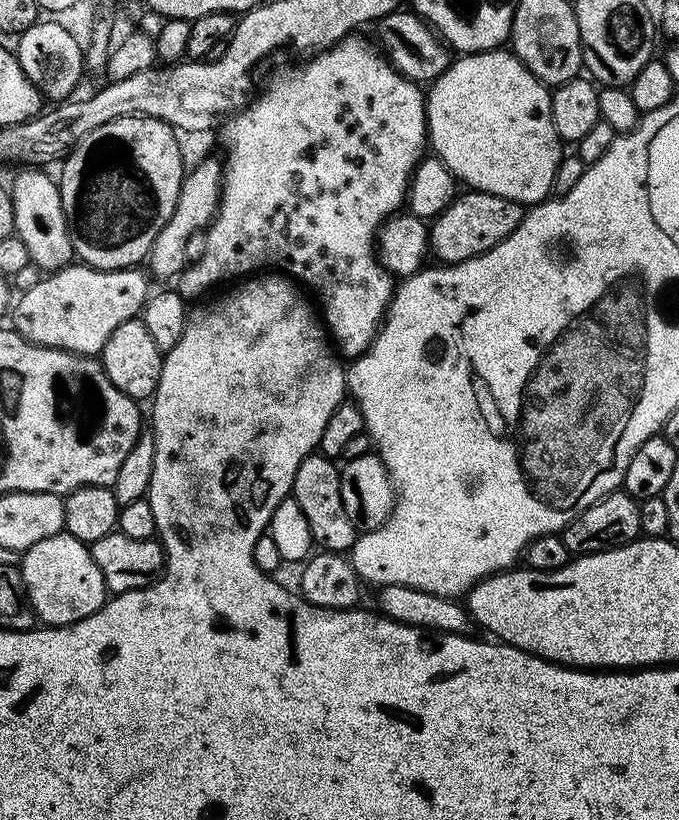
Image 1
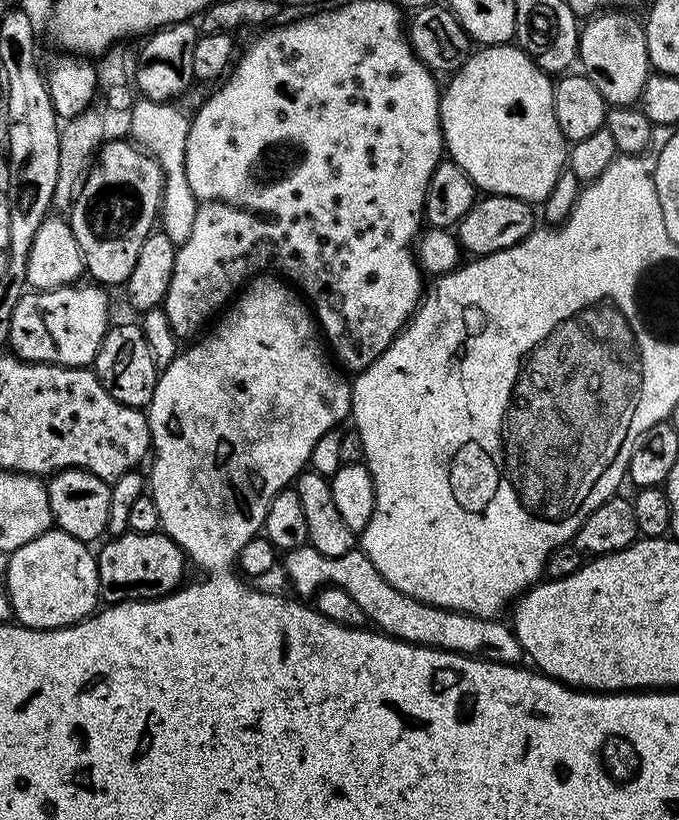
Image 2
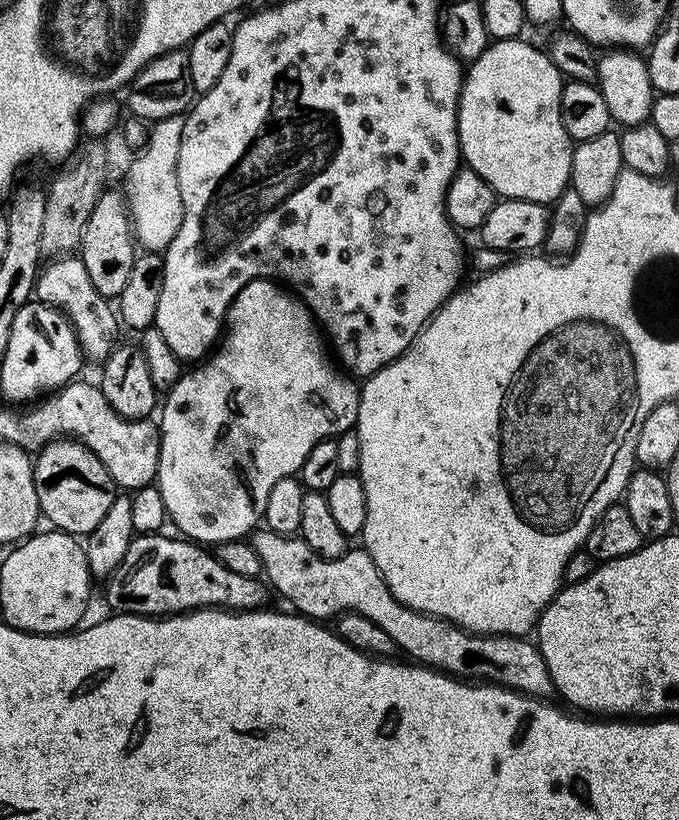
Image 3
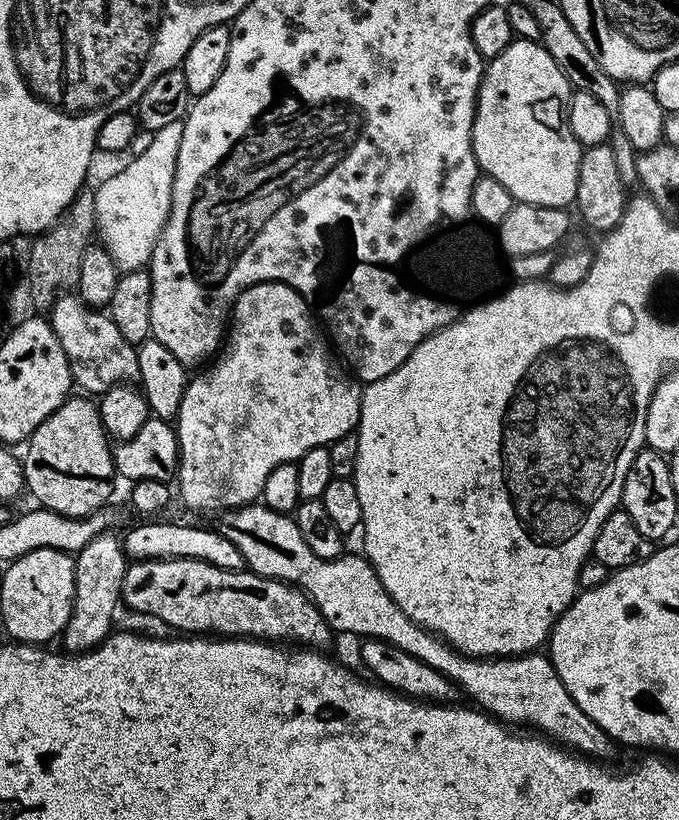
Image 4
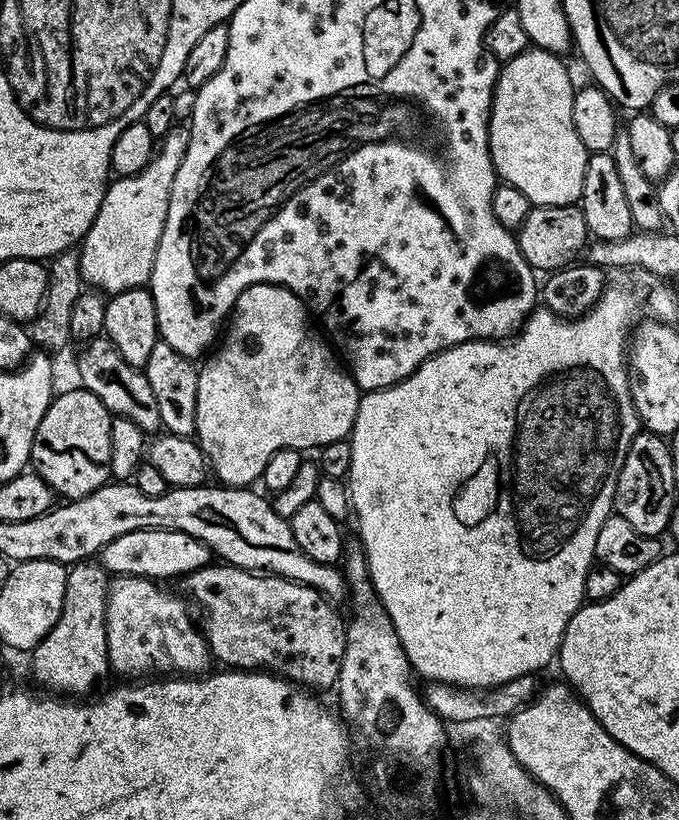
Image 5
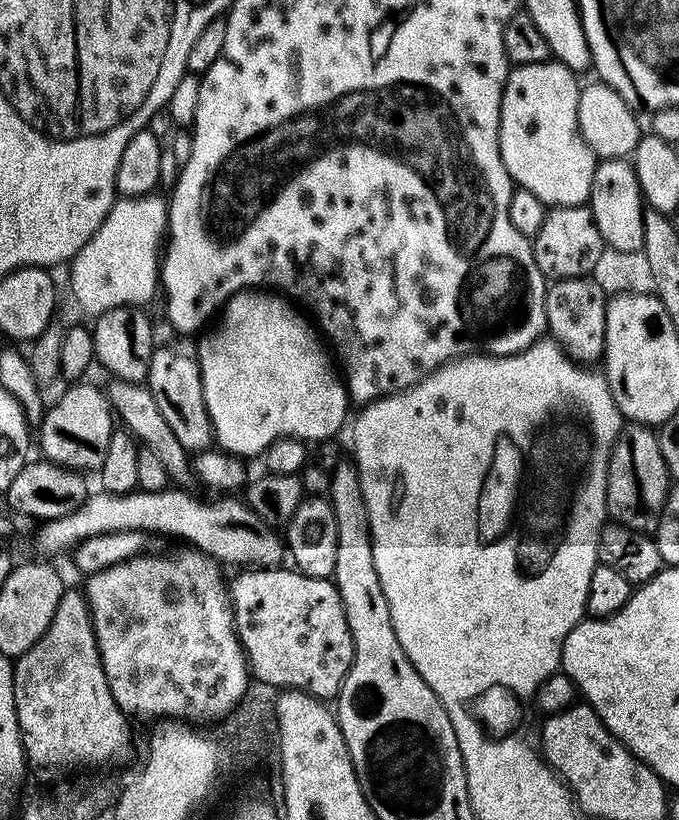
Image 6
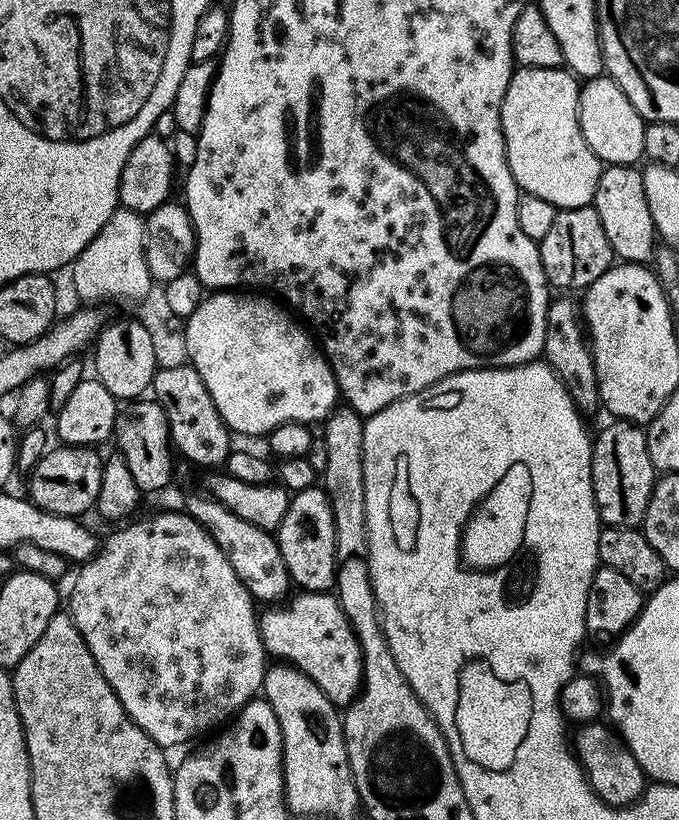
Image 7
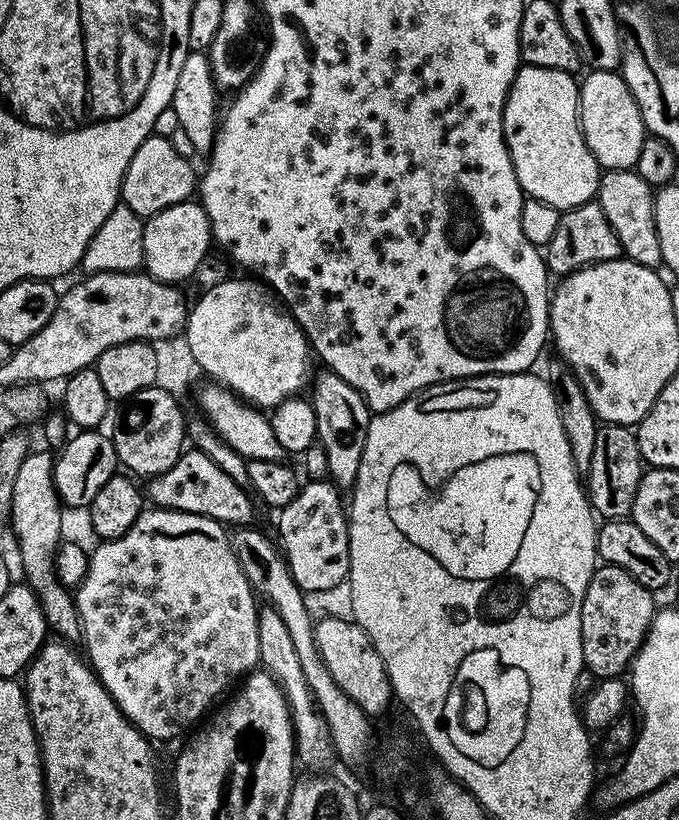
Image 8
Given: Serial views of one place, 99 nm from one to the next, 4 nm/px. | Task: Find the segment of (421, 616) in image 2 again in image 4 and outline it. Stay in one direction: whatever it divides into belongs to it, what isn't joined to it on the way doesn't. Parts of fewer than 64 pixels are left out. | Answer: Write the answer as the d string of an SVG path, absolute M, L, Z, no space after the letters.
M260 502L225 511L221 516L224 517L221 518L220 524L218 523L218 531L226 538L230 538L230 542L234 542L238 550L242 550L245 565L260 576L269 576L272 580L284 580L288 584L295 584L297 588L302 588L316 603L322 618L333 633L353 632L356 638L373 638L390 642L398 650L406 654L414 654L414 658L426 662L426 666L434 666L434 670L455 681L463 693L465 690L474 699L471 701L479 705L483 711L495 716L497 720L509 726L529 724L532 727L529 729L543 734L547 739L569 750L575 750L581 756L604 758L600 756L606 755L611 748L614 748L613 741L600 729L598 722L586 718L586 714L578 710L578 702L574 702L574 698L570 698L570 690L562 686L562 678L558 678L558 670L554 670L551 659L547 655L540 656L539 651L534 651L526 652L522 656L495 658L466 656L462 652L457 652L444 637L437 636L435 632L429 632L421 624L415 624L398 606L398 602L390 598L390 594L384 589L378 574L372 568L372 563L363 555L345 554L339 556L337 560L318 558L318 554L314 554L314 550L306 546L306 538L302 538L296 521L291 515L265 508Z

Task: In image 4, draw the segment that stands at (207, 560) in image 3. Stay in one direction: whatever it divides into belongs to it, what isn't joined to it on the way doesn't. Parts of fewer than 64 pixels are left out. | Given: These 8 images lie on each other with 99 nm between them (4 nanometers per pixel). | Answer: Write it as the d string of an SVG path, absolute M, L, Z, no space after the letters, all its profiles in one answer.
M178 558L177 560L139 560L129 563L124 581L120 587L120 594L125 605L129 604L136 612L145 612L148 616L157 616L164 624L169 624L172 628L177 628L180 634L211 634L216 638L251 638L265 642L288 642L284 640L297 640L295 643L300 646L307 646L312 650L327 649L327 644L334 639L334 633L322 618L316 603L308 597L302 588L297 588L295 584L288 584L284 580L272 580L269 576L260 576L251 570L242 572L231 572L225 568L215 568L210 562L205 560L191 560L190 558Z

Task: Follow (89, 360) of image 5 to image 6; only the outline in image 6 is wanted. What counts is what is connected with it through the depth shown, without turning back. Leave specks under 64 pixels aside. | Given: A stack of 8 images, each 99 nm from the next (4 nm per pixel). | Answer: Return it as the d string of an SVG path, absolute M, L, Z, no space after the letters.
M115 378L107 381L106 395L109 404L112 405L112 411L118 417L125 429L136 437L137 441L143 447L150 450L150 454L158 457L158 462L166 466L166 474L173 485L179 486L185 490L191 489L194 484L194 473L192 471L192 460L190 453L174 438L174 430L170 430L166 418L162 418L162 410L158 410L158 402L154 402L154 394L143 383L131 384L125 380Z

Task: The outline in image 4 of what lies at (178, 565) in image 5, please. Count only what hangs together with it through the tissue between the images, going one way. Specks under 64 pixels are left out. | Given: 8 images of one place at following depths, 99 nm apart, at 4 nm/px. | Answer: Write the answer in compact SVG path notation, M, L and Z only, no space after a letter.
M152 518L149 524L136 524L128 533L123 533L122 547L125 556L133 561L139 560L177 560L190 558L191 560L205 560L215 568L225 568L231 572L245 571L246 565L242 558L242 550L230 542L215 527L195 528L192 524L171 524L164 518Z

